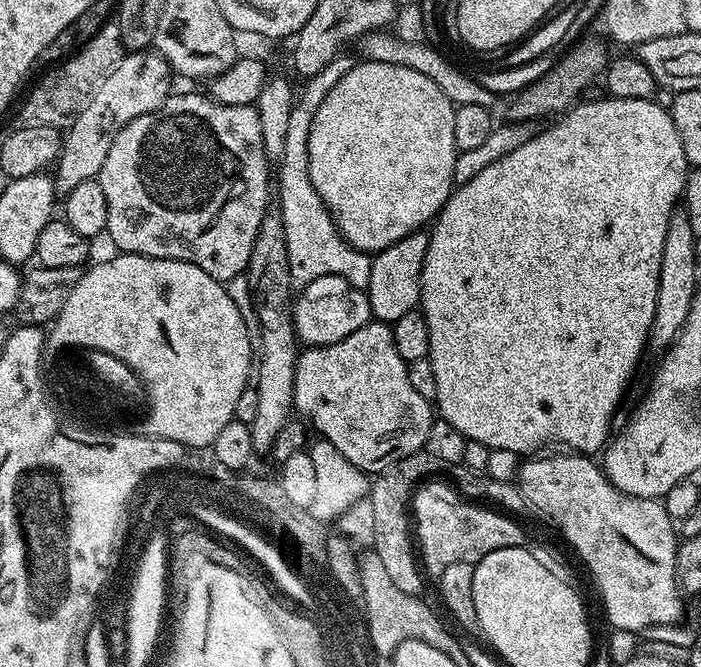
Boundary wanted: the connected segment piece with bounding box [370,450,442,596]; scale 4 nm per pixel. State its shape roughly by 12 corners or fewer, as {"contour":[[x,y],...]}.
{"contour":[[418,451],[371,481],[376,537],[394,586],[420,596],[410,505],[442,465]]}

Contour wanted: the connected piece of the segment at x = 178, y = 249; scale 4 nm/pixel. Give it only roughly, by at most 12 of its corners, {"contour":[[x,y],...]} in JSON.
{"contour":[[173,94],[98,177],[121,253],[247,273],[270,210],[250,104]]}

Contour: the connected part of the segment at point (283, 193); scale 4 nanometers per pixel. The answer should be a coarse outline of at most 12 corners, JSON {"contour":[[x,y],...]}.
{"contour":[[341,54],[295,97],[278,211],[296,286],[341,276],[367,289],[372,256],[344,240],[314,190],[308,139]]}

